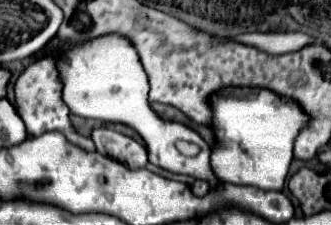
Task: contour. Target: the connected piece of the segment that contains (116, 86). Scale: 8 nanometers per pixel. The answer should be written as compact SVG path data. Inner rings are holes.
M103 35L101 39L89 39L89 43L73 43L73 47L65 47L61 55L55 55L55 63L59 79L63 83L63 101L67 103L73 115L85 119L125 123L143 137L147 145L149 163L159 165L162 169L173 167L175 171L181 171L177 174L189 174L195 179L209 181L211 187L217 185L217 179L209 169L209 145L191 127L175 121L163 121L149 107L149 79L145 75L145 69L141 67L141 59L131 39L125 39L125 35ZM179 139L199 145L201 151L193 157L181 155L175 147Z

